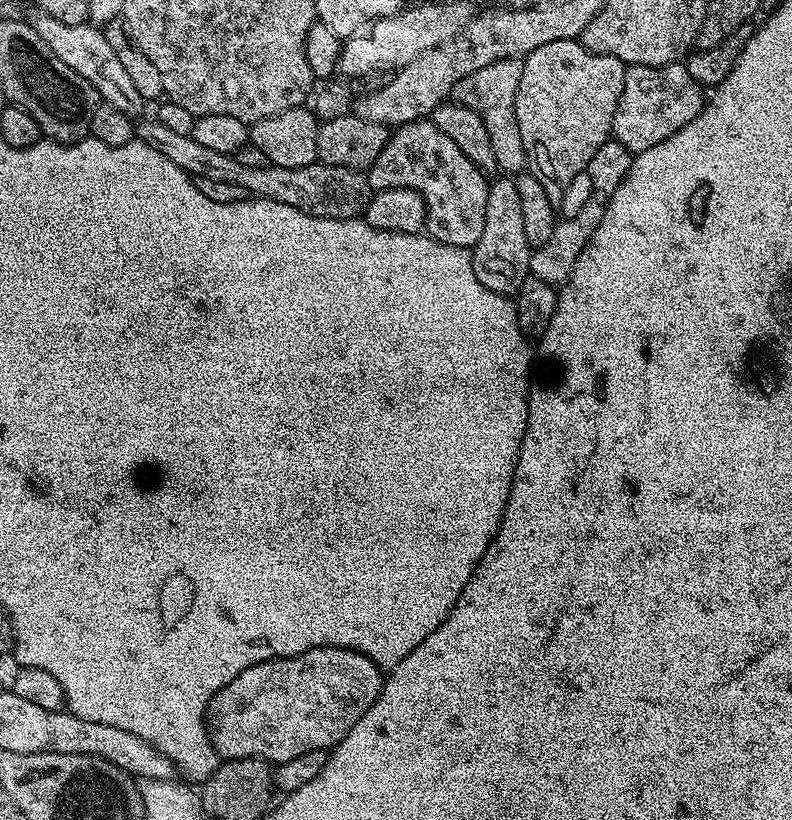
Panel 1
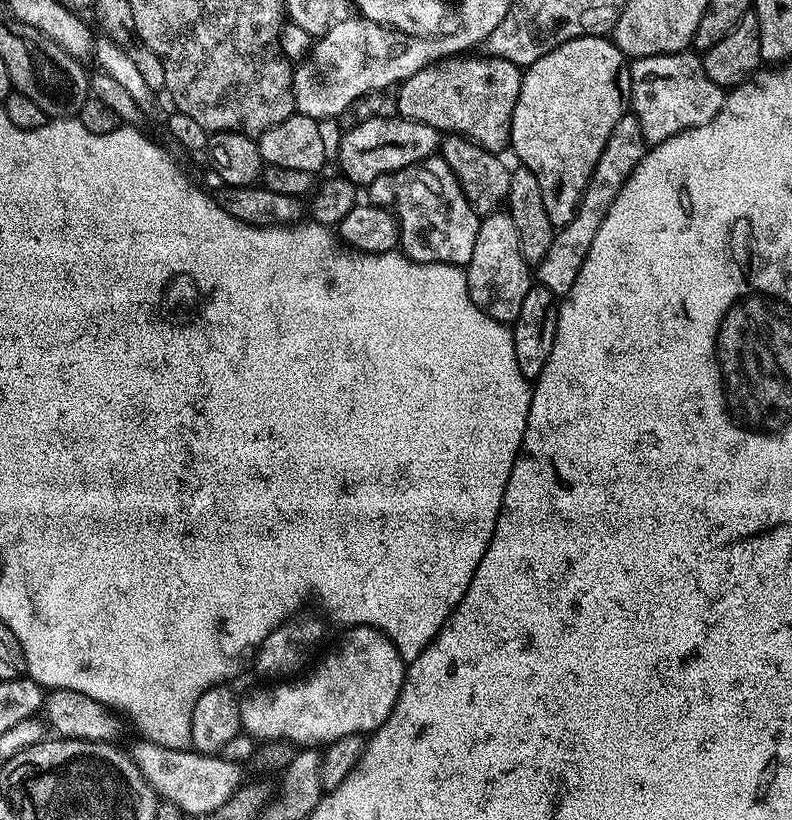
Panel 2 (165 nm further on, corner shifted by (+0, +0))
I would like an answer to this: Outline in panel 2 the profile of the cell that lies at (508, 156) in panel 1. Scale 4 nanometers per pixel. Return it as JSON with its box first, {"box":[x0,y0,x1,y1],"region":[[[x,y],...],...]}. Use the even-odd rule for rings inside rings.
{"box":[395,54,522,154],"region":[[[464,54],[459,58],[437,60],[435,64],[418,70],[410,79],[399,85],[395,111],[405,120],[417,120],[434,126],[441,134],[467,136],[475,144],[481,144],[486,150],[500,154],[509,147],[512,138],[512,115],[518,102],[518,90],[522,75],[521,65],[503,60],[497,56]]]}

